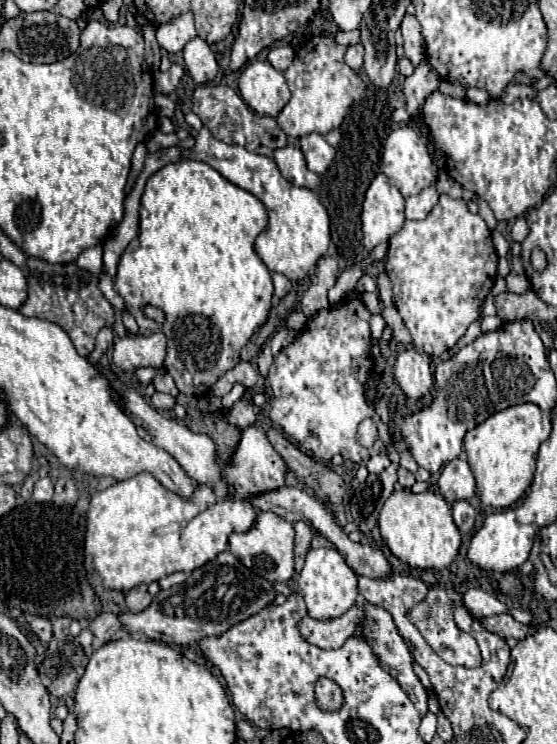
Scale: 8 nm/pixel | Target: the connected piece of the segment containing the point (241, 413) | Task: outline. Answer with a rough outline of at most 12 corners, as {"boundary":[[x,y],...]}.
{"boundary":[[240,399],[228,413],[228,423],[246,429],[256,421],[254,405]]}

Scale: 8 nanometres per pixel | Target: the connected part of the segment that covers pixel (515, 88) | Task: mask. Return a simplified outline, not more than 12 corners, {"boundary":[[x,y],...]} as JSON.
{"boundary":[[510,85],[502,101],[512,103],[518,97],[532,97],[538,89],[526,85]]}

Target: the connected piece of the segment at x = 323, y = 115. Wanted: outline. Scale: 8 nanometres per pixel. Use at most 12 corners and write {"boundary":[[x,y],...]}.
{"boundary":[[318,35],[284,73],[288,137],[340,127],[364,81]]}

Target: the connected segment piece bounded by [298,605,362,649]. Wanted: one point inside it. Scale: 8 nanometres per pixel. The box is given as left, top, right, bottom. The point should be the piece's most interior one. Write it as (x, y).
(331, 633)

